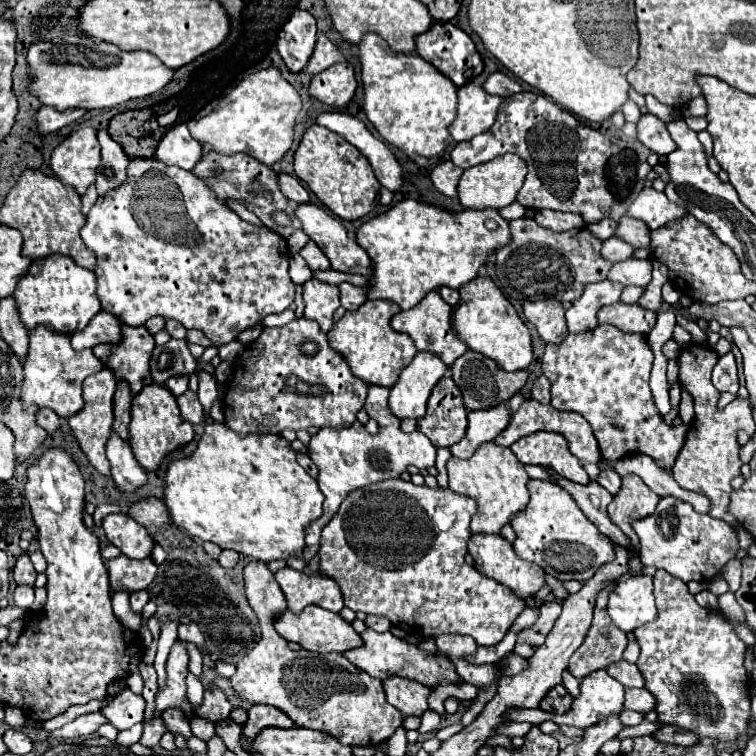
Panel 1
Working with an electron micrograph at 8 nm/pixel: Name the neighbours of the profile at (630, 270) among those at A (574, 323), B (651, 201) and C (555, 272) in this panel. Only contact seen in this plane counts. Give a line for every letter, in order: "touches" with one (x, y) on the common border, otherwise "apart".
A: touches (616, 282)
B: apart
C: touches (609, 270)

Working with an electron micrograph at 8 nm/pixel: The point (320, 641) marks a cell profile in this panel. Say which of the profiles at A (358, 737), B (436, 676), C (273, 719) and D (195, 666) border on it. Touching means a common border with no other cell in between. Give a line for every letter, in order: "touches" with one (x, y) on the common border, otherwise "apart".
A: touches (277, 630)
B: touches (356, 648)
C: apart
D: apart

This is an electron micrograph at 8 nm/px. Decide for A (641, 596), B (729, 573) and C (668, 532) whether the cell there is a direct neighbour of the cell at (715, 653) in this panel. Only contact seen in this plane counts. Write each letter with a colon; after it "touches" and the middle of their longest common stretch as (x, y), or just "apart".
A: touches (655, 605)
B: apart
C: touches (672, 575)

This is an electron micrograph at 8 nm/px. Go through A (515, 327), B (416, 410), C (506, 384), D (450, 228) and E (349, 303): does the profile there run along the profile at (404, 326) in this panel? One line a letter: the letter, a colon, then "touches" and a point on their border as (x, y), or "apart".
A: touches (455, 332)
B: touches (436, 356)
C: touches (457, 358)
D: touches (420, 301)
E: apart

